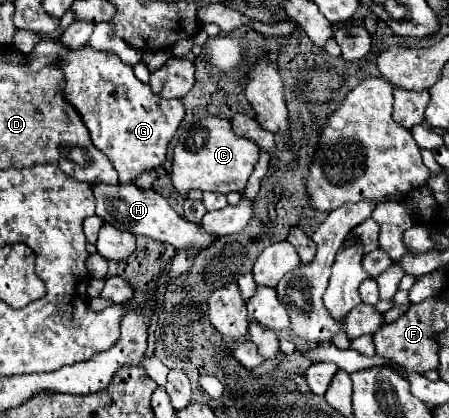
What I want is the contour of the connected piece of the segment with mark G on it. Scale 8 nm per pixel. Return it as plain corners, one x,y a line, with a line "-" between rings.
42,38
32,50
34,58
50,54
60,58
56,68
64,74
64,98
80,114
94,146
114,164
120,184
128,184
142,172
150,172
164,164
168,144
184,118
182,100
166,100
154,94
150,84
144,84
134,76
130,64
124,64
118,56
106,54
88,44
78,50
70,50
60,40

